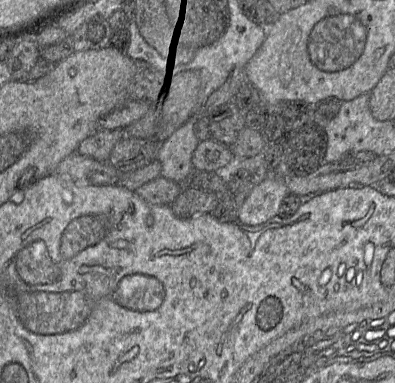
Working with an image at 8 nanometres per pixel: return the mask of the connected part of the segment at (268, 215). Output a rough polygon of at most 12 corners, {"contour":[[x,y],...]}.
{"contour":[[267,175],[239,209],[257,226],[278,216],[289,195],[285,177]]}

